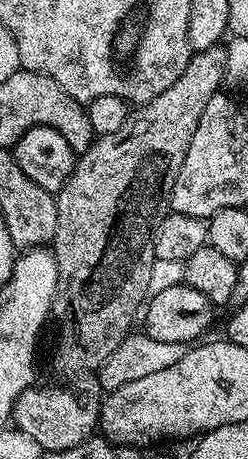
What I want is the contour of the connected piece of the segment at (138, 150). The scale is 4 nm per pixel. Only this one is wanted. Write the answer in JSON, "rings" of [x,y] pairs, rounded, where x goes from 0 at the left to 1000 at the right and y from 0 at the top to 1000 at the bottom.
{"rings":[[[887,92],[843,100],[827,109],[786,113],[774,120],[762,144],[746,144],[746,153],[730,159],[730,170],[714,170],[714,179],[698,179],[698,187],[681,187],[681,196],[649,196],[649,205],[633,205],[633,214],[617,214],[556,237],[560,253],[532,251],[504,266],[504,275],[488,275],[488,283],[472,283],[435,296],[395,298],[383,312],[367,316],[363,327],[331,333],[306,346],[302,368],[286,373],[286,386],[278,386],[262,397],[262,405],[222,427],[230,501],[222,503],[214,525],[214,547],[222,551],[222,569],[230,571],[230,632],[222,634],[222,660],[214,664],[214,697],[238,704],[238,784],[254,791],[262,808],[335,810],[319,815],[395,813],[399,802],[440,786],[456,767],[504,745],[512,732],[524,732],[548,712],[540,710],[544,686],[556,680],[565,686],[569,673],[581,669],[585,656],[613,634],[601,623],[601,606],[617,597],[617,571],[629,566],[625,503],[649,484],[649,475],[665,475],[677,466],[698,397],[714,397],[714,379],[730,370],[730,353],[746,353],[746,336],[762,327],[762,309],[778,309],[778,292],[794,283],[794,266],[810,257],[810,248],[827,248],[827,231],[843,222],[843,214],[859,214],[903,190],[911,163],[911,94]]]}

